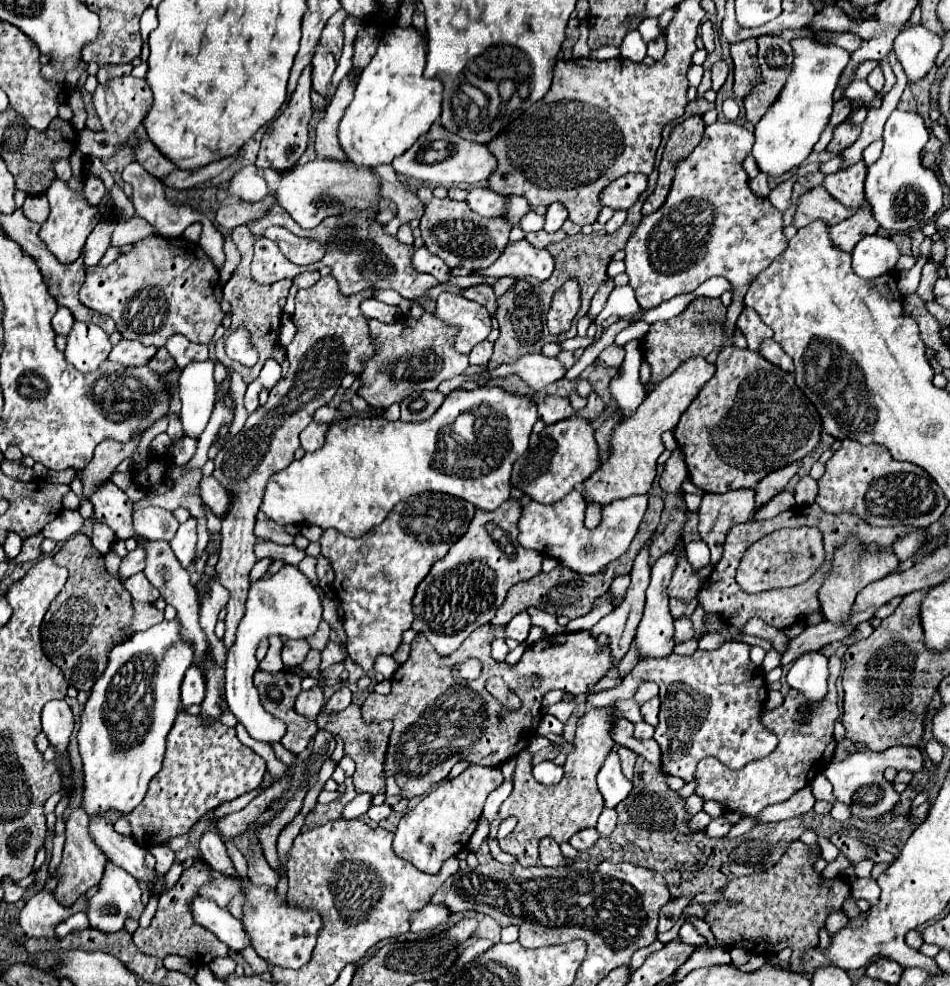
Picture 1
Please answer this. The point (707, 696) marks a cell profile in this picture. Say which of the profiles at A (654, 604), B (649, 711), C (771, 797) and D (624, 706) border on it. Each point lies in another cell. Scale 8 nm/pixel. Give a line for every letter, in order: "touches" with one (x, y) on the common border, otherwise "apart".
A: touches (656, 658)
B: touches (659, 711)
C: touches (746, 762)
D: touches (623, 698)

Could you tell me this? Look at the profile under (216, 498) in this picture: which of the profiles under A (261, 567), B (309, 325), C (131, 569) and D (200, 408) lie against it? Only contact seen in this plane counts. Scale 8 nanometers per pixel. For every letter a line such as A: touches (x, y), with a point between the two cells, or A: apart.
A: apart
B: touches (226, 491)
C: apart
D: apart

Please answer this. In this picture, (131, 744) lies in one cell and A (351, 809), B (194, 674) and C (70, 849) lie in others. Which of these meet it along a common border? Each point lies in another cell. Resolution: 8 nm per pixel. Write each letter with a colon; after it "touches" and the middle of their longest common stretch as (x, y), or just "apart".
A: apart
B: touches (181, 685)
C: touches (85, 810)

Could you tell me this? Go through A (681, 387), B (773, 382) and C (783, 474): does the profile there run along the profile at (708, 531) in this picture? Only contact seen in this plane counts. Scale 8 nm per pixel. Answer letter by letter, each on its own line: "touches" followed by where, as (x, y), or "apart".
A: apart
B: touches (729, 490)
C: touches (754, 497)

